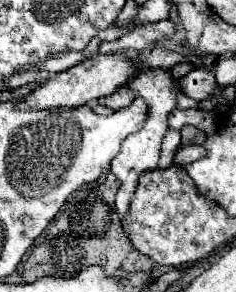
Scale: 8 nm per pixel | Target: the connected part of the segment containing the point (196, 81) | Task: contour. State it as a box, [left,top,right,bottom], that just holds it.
[179,68,215,100]

